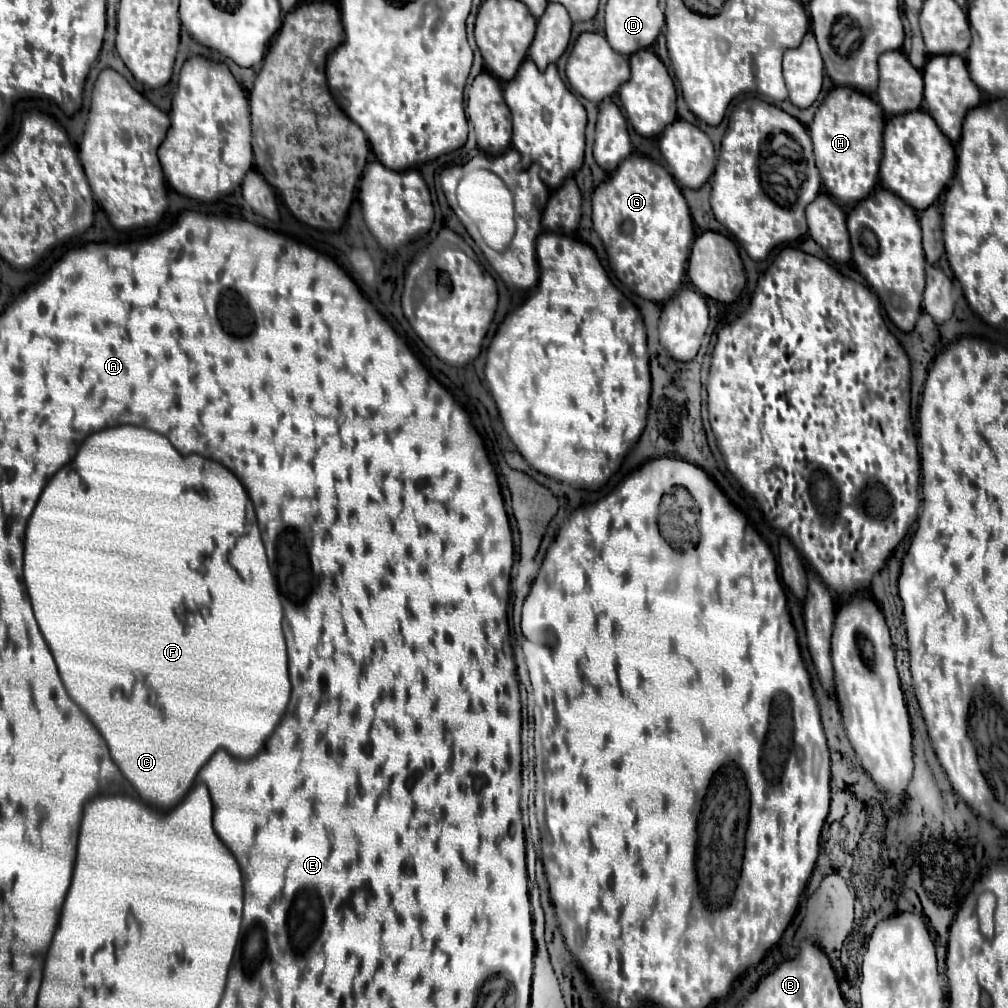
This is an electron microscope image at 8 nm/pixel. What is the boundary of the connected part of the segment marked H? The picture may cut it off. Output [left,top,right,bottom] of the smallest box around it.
[809,87,885,205]

